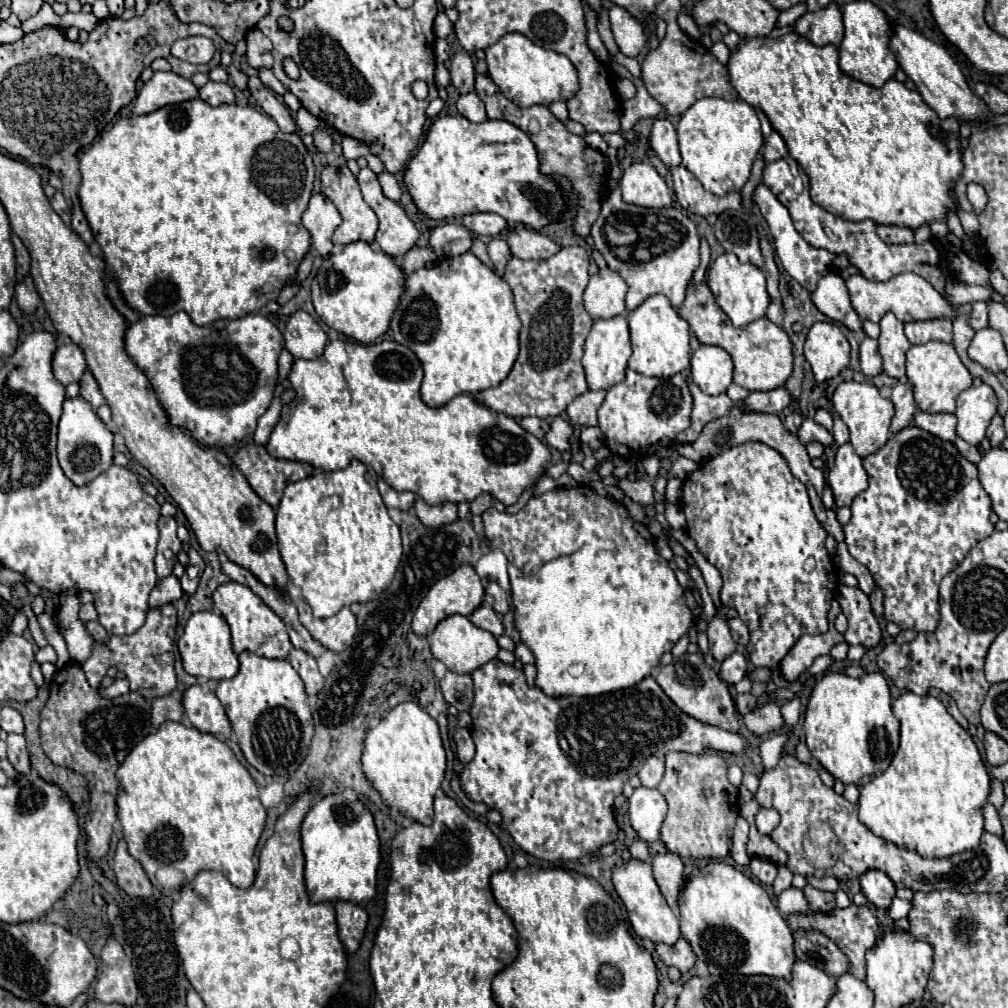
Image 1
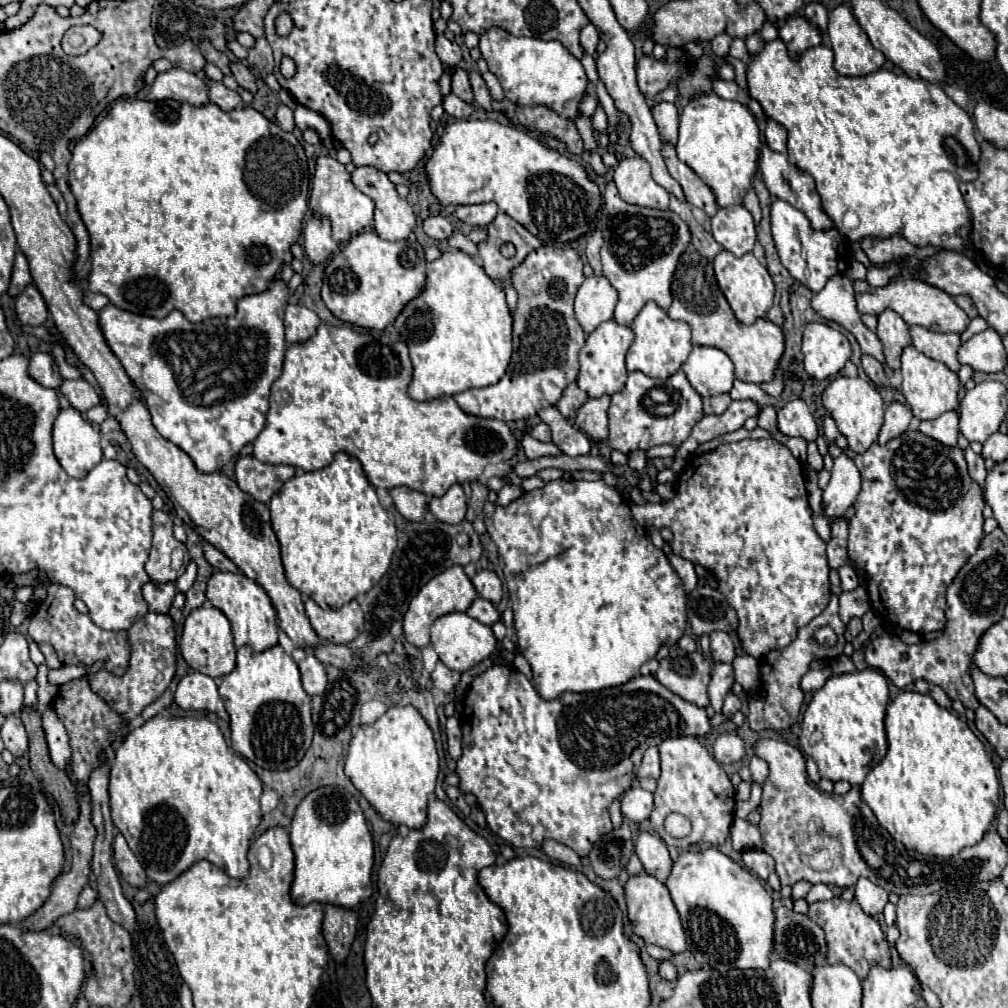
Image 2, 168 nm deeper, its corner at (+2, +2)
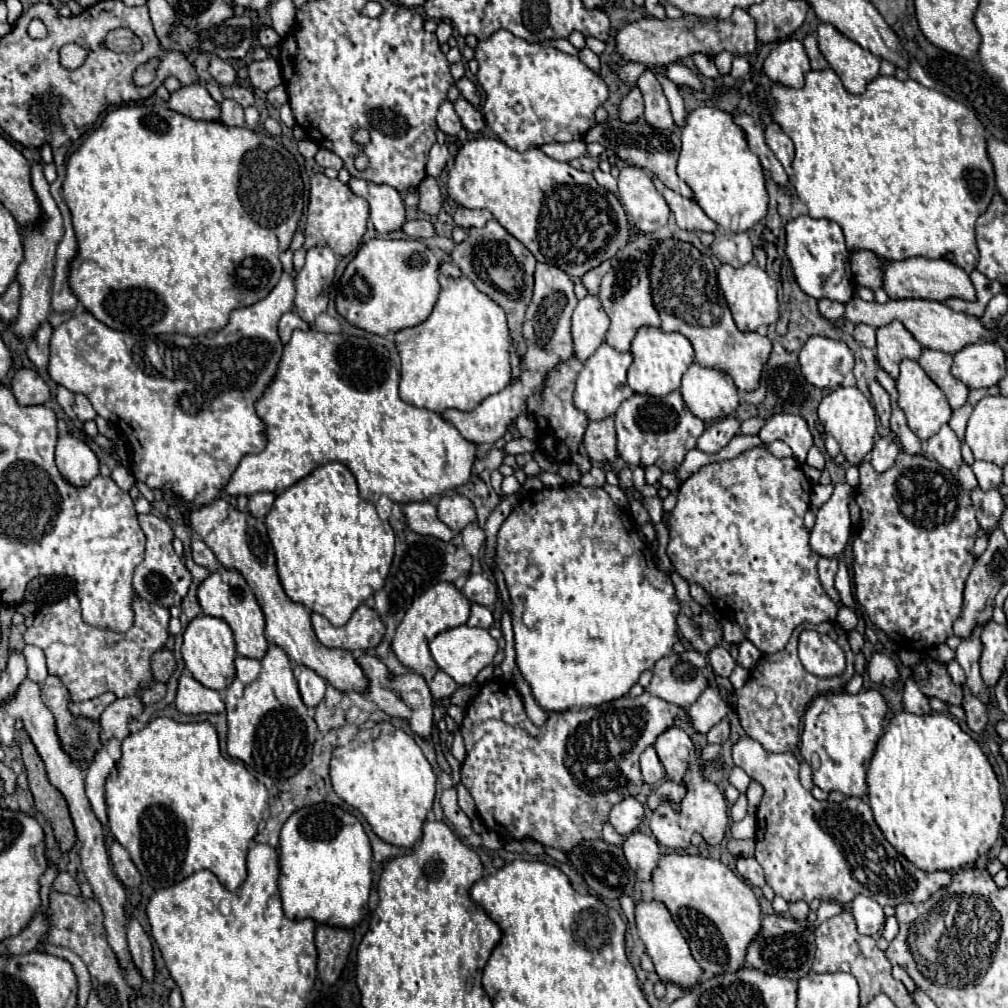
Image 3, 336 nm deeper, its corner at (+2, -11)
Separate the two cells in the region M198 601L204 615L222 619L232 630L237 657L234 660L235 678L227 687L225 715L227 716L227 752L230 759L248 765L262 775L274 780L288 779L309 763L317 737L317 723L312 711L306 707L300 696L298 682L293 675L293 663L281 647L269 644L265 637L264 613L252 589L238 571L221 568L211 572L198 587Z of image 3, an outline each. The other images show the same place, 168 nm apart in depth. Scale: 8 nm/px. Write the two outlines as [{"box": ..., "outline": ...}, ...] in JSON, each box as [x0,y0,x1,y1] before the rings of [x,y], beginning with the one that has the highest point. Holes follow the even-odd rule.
[{"box":[198,567,270,659],"outline":[[[222,567],[221,570],[211,572],[210,576],[199,584],[198,601],[204,615],[217,617],[229,625],[234,636],[237,656],[263,659],[270,646],[265,637],[264,613],[252,589],[238,571]]]},{"box":[225,644,317,780],"outline":[[[271,644],[263,659],[249,659],[237,656],[234,660],[235,678],[227,687],[225,715],[227,716],[227,752],[230,759],[248,765],[262,775],[274,780],[288,779],[309,763],[317,737],[317,723],[312,711],[306,707],[300,696],[298,682],[293,675],[293,663],[281,647]]]}]

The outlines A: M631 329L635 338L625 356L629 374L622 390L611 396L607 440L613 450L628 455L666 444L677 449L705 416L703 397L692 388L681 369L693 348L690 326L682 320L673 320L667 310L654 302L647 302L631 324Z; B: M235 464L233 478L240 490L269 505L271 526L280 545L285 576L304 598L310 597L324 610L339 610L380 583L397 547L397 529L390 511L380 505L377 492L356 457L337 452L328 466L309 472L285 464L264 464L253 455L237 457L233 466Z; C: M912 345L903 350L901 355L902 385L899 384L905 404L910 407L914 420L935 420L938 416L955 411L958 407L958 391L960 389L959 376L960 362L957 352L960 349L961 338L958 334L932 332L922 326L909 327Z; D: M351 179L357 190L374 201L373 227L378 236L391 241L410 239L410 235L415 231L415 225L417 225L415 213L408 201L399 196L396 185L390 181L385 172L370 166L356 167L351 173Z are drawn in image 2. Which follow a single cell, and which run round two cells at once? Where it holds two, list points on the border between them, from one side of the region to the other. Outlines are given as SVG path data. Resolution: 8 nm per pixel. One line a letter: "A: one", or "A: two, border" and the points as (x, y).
A: two, border (680, 369), (665, 379), (651, 377), (636, 370), (629, 372)
B: two, border (296, 470), (294, 475), (273, 494), (268, 504)
C: two, border (912, 345), (926, 356), (940, 361), (956, 373)
D: one

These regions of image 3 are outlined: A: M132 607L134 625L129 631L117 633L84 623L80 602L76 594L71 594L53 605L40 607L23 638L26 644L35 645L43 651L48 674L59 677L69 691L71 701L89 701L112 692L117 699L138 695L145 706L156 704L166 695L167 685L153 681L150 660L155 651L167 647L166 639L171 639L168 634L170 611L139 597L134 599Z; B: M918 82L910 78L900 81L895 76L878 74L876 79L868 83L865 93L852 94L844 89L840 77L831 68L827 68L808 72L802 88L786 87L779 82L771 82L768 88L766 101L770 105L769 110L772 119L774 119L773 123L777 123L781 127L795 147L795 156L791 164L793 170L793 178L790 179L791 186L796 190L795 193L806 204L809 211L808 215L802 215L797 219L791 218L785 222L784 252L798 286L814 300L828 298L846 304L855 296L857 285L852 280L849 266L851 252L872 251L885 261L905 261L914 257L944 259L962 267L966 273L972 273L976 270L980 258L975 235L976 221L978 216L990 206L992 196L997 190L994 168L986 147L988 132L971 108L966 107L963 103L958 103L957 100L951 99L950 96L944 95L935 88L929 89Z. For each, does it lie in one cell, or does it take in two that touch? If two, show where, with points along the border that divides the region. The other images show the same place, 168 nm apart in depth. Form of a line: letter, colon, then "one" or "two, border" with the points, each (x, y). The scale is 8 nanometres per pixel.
A: one
B: two, border (808, 214), (814, 218), (826, 218), (835, 222), (841, 229), (845, 246), (850, 252)

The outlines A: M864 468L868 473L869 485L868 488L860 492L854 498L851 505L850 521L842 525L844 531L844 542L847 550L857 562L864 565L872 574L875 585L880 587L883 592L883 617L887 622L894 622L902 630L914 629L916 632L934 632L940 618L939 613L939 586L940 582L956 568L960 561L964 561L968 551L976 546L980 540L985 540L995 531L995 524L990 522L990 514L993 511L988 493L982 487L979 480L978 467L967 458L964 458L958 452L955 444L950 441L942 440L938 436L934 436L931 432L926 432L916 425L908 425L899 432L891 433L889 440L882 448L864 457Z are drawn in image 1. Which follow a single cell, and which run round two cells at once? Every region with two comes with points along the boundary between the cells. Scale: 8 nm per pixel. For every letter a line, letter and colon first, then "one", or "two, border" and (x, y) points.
A: one

